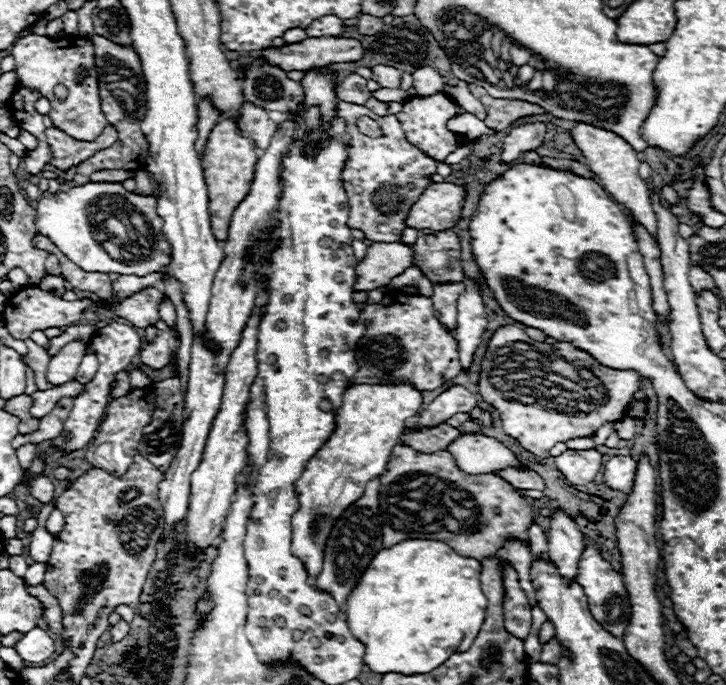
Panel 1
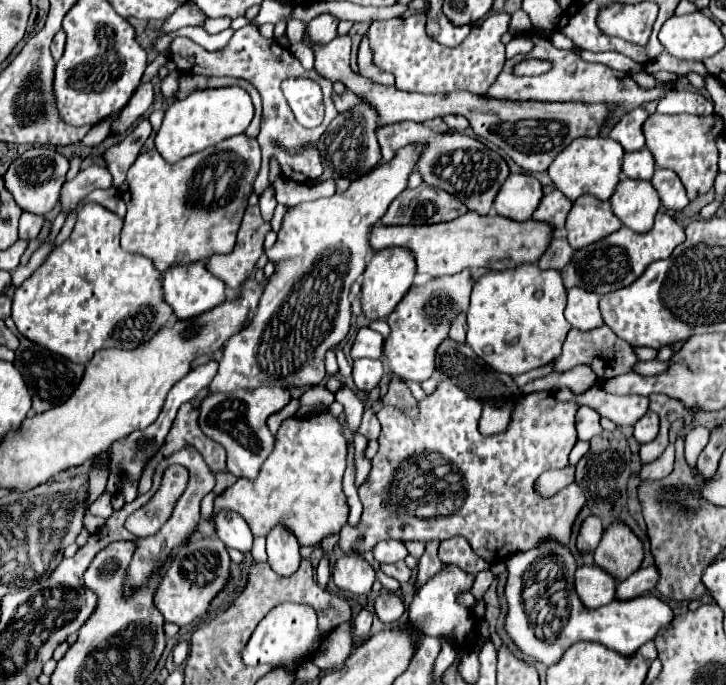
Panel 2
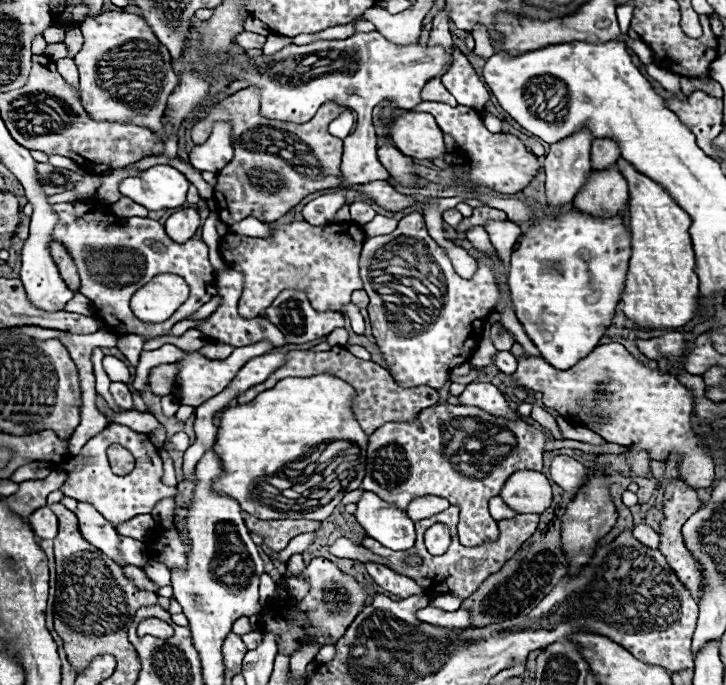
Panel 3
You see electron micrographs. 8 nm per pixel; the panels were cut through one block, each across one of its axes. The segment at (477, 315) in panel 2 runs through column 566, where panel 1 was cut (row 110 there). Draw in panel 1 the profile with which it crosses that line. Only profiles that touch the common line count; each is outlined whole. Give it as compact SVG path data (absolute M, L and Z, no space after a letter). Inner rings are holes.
M316 70L306 72L306 76L300 80L304 94L306 94L306 104L316 102L324 110L324 126L328 126L334 120L334 106L338 102L336 92L334 92L334 82L326 74L318 74Z

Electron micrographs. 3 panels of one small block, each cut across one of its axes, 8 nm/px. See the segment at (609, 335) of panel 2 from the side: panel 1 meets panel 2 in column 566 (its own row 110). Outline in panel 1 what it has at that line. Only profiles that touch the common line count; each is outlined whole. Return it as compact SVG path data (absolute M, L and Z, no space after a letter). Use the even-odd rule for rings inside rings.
M340 102L338 116L346 120L370 116L382 128L380 138L368 138L350 126L350 160L344 164L342 172L342 182L350 206L348 226L362 230L364 236L372 242L398 242L402 230L406 228L404 218L410 210L410 204L416 202L424 186L430 184L428 176L436 172L436 162L406 140L402 124L392 114L380 118L366 106Z

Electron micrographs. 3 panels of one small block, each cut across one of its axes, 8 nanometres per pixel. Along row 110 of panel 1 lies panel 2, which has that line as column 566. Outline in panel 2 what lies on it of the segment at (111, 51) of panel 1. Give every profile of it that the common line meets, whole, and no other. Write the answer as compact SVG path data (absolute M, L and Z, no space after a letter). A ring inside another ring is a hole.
M338 36L328 44L314 44L312 46L316 64L314 68L326 76L328 80L336 82L342 80L350 90L356 92L362 100L376 106L382 124L394 124L402 120L426 122L432 118L444 118L448 114L464 116L478 138L484 138L504 152L524 170L524 172L544 172L550 166L550 160L566 148L574 138L582 136L600 136L602 124L610 114L606 104L582 104L582 102L538 102L538 100L498 100L490 96L476 96L472 92L450 92L450 94L418 94L418 92L402 92L394 86L376 86L370 84L364 76L356 76L350 70L350 36Z

